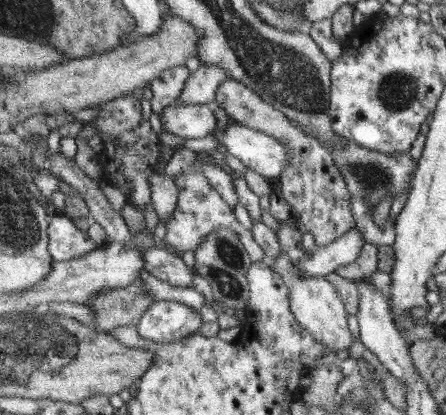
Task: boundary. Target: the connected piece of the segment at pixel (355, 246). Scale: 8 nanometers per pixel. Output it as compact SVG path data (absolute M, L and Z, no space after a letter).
M354 225L348 233L344 233L342 237L328 243L328 245L317 246L314 253L310 253L301 258L296 263L296 267L300 269L300 273L304 273L306 277L327 276L330 272L334 272L342 265L350 265L358 259L358 255L365 241Z

